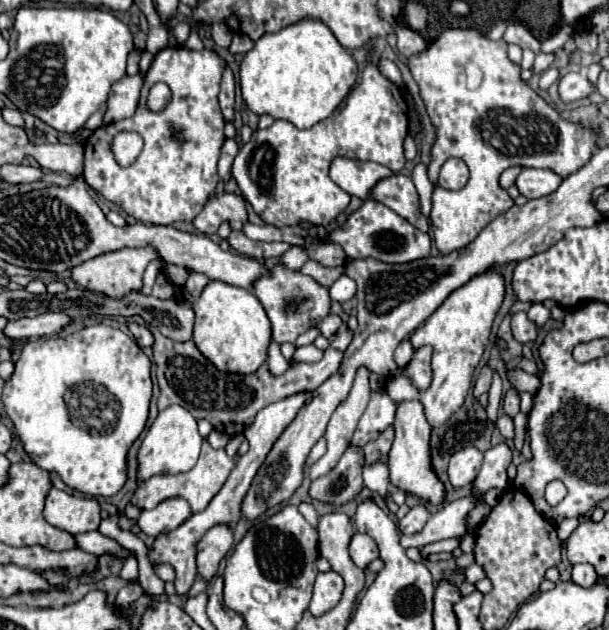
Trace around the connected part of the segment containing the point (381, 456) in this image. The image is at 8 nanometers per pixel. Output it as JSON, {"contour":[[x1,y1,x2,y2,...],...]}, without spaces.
{"contour":[[390,424,386,430,380,432,380,436,376,440,370,440,368,444,362,446,362,456,364,456,364,468,372,466,376,462,388,464,388,452,392,448,392,440,394,440,394,426]]}

